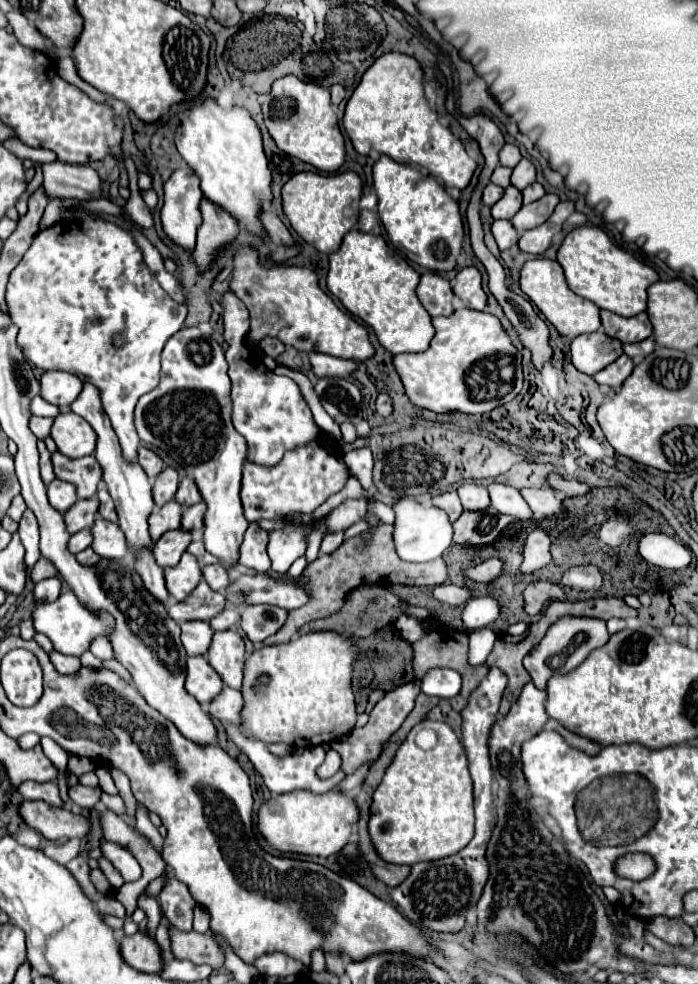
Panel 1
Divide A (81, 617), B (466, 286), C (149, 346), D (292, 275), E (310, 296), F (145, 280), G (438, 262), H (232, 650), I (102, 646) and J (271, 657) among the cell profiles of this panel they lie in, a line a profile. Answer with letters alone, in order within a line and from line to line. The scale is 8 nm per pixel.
A
B
C F
D E
G
H
I
J

